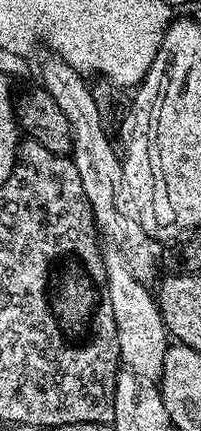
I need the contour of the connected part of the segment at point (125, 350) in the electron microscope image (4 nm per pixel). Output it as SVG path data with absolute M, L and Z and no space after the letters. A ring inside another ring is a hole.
M109 249L104 252L104 256L107 289L111 301L111 313L115 313L121 363L143 380L160 380L165 351L171 345L171 336L165 329L165 322L157 307L154 292L146 284L140 283L135 273L131 273L131 269L127 269L121 251Z

